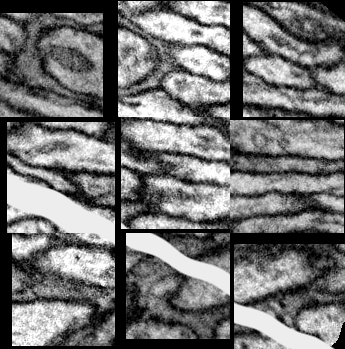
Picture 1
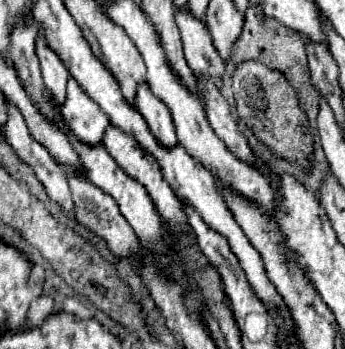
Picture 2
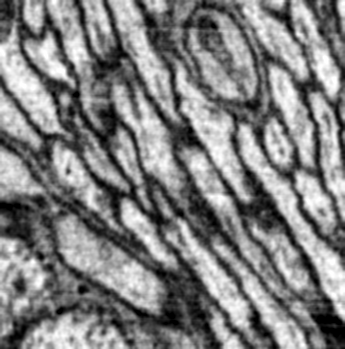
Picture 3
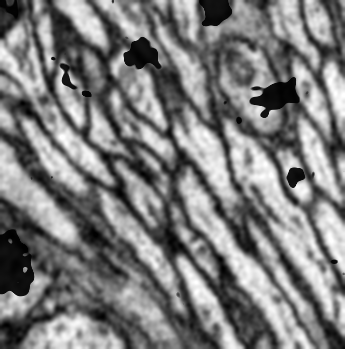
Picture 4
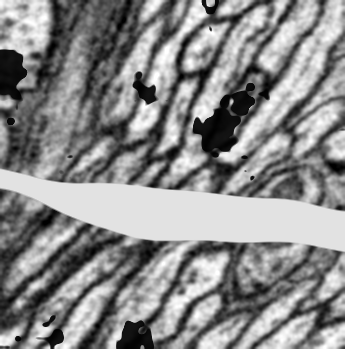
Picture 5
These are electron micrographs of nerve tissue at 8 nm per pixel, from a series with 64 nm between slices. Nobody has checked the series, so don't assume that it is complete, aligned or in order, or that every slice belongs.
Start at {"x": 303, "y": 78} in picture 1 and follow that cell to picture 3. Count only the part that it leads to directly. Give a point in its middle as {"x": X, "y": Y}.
{"x": 315, "y": 202}

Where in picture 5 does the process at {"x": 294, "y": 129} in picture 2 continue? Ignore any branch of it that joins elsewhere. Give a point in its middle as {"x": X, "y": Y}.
{"x": 272, "y": 252}

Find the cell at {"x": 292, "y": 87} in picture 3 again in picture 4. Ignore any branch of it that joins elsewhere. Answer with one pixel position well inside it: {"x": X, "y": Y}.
{"x": 319, "y": 166}

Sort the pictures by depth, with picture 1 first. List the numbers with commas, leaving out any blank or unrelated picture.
1, 3, 4, 5, 2

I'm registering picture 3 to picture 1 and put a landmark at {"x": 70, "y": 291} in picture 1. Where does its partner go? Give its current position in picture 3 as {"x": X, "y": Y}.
{"x": 21, "y": 162}

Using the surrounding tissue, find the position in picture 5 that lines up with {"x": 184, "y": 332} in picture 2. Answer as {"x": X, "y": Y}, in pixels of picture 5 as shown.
{"x": 28, "y": 252}

